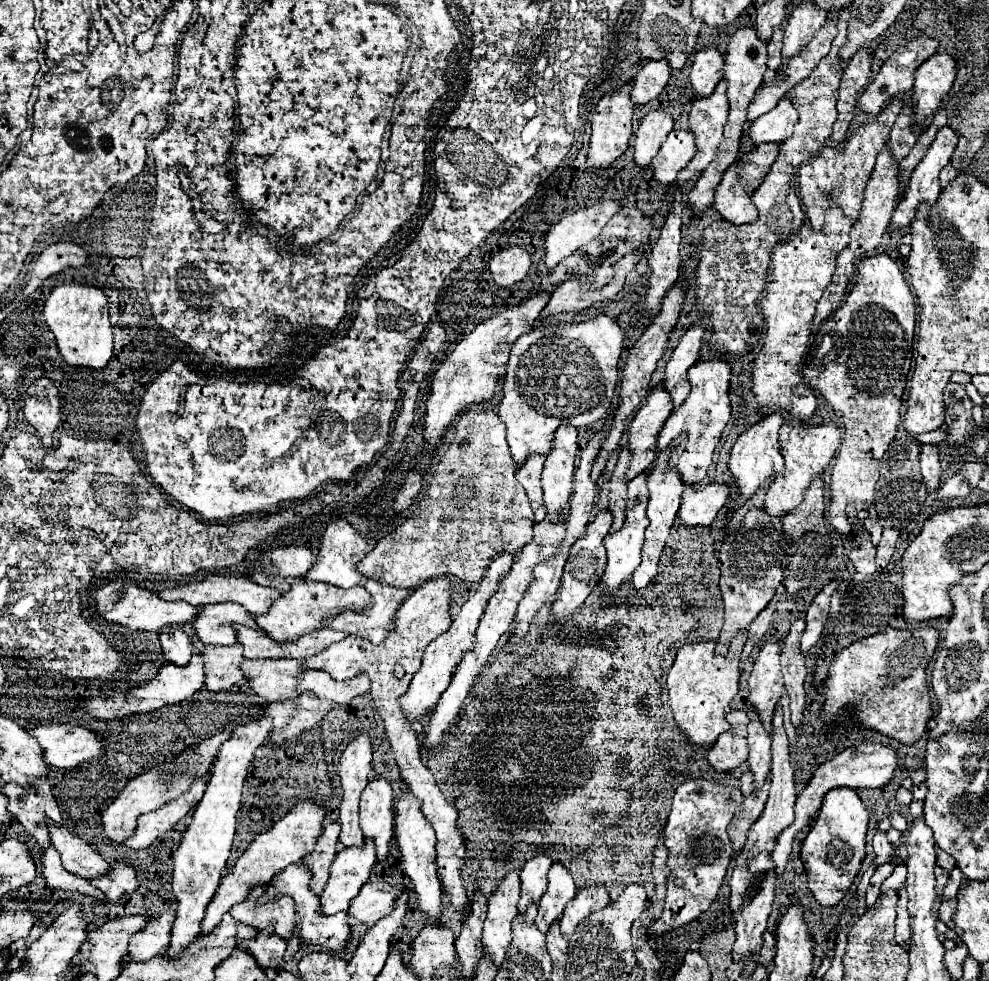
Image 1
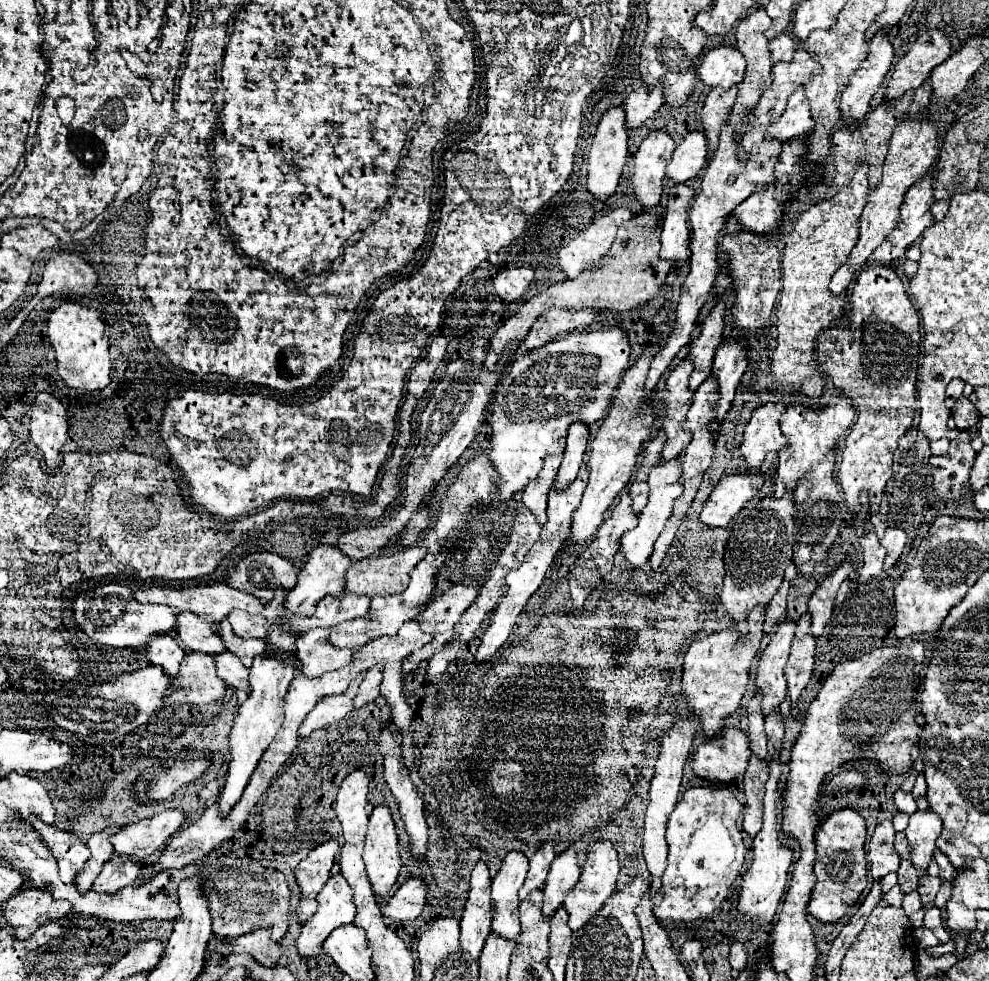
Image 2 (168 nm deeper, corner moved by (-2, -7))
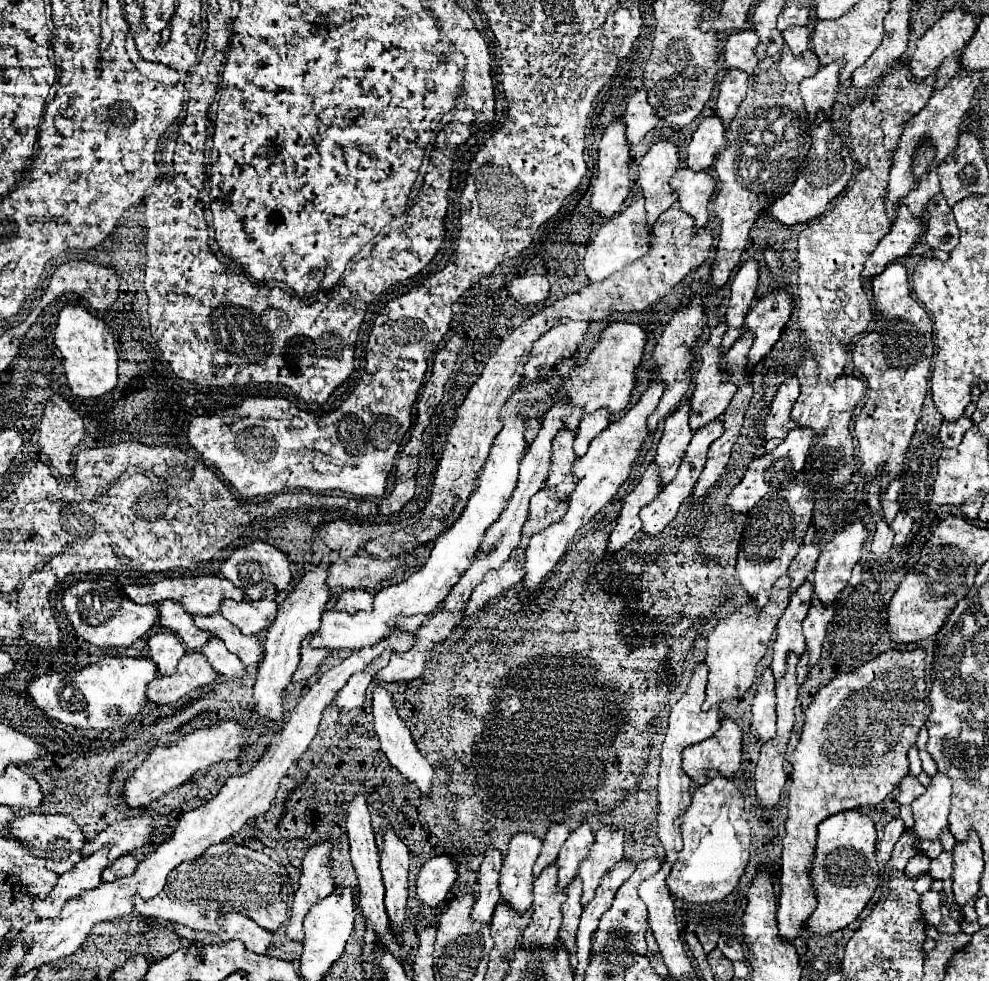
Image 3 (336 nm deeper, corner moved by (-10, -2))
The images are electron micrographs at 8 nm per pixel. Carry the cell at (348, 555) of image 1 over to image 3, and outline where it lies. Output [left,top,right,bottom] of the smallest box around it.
[253,564,331,724]

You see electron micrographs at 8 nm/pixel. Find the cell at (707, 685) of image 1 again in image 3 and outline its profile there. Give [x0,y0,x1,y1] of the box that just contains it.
[702,602,777,711]

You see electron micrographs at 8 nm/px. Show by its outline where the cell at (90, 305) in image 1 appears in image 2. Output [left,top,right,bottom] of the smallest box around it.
[47,303,109,393]

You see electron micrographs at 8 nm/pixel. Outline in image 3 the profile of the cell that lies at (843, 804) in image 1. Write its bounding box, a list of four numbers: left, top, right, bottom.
[809,810,879,934]

